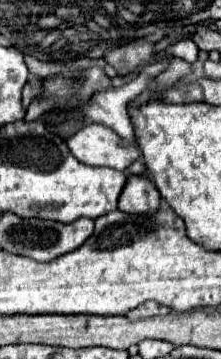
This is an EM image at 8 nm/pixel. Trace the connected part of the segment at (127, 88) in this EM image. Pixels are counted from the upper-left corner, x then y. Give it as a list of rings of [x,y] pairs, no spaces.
[[[160,61],[160,63],[146,65],[144,71],[134,81],[130,81],[128,85],[118,87],[118,89],[106,89],[102,93],[96,93],[94,95],[94,101],[90,101],[90,105],[86,105],[86,109],[82,109],[82,111],[94,123],[102,123],[102,125],[114,129],[118,133],[118,137],[122,141],[126,141],[128,145],[138,147],[134,125],[132,125],[130,115],[126,111],[128,101],[132,101],[136,95],[140,95],[142,89],[146,87],[146,81],[150,77],[156,77],[158,73],[162,73],[168,65],[170,65],[170,61]]]

